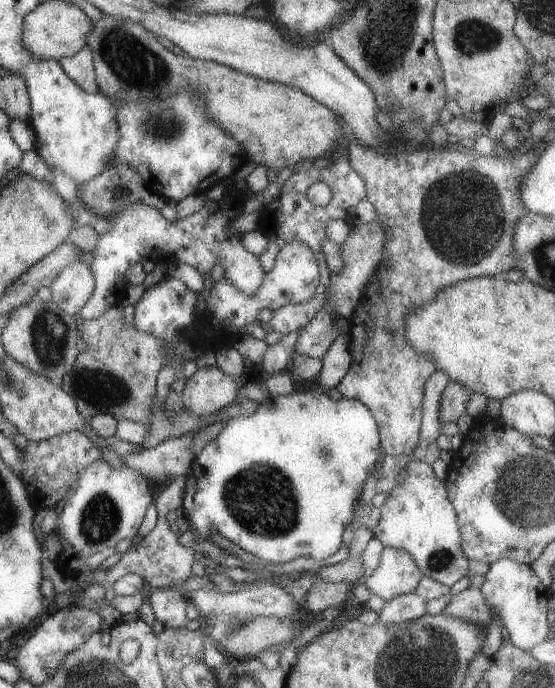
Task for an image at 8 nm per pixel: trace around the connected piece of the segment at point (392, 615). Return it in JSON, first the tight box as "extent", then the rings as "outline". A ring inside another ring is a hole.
{"extent":[376,593,426,624],"outline":[[[407,593],[384,601],[377,611],[376,622],[379,624],[399,624],[413,620],[425,613],[426,600],[417,594]]]}

